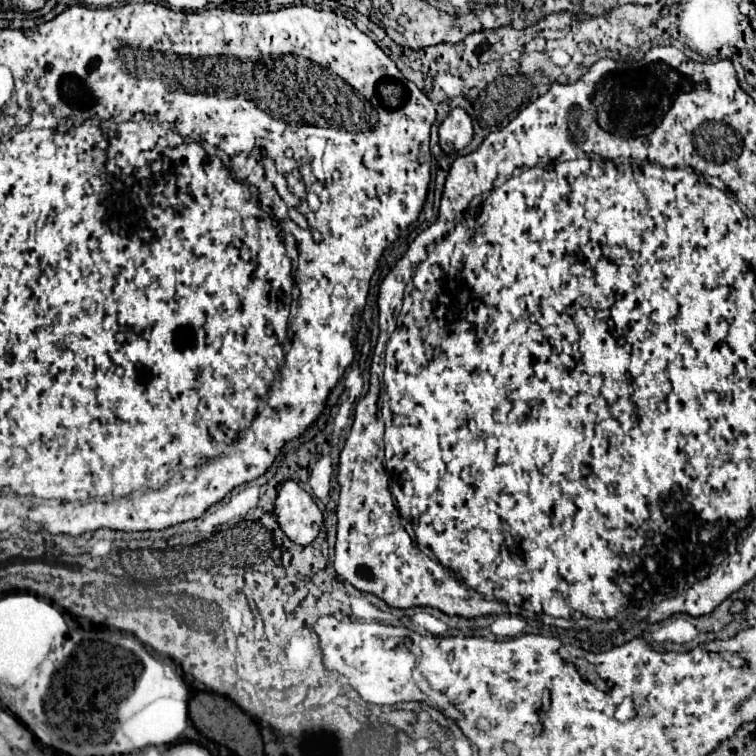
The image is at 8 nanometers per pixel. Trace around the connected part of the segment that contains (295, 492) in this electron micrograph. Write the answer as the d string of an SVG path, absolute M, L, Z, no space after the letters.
M286 480L274 500L274 518L284 534L300 546L310 544L322 528L322 512L314 498L294 480Z

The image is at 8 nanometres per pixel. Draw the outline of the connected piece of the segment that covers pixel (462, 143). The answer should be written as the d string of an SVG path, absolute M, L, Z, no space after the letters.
M454 108L438 126L438 138L444 152L460 152L472 140L472 118L464 108Z

